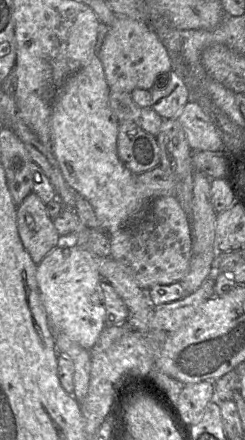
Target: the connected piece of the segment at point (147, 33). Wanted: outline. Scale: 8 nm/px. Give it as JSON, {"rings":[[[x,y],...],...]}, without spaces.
{"rings":[[[115,16],[98,52],[110,91],[131,93],[134,89],[150,90],[160,74],[172,70],[172,61],[164,45],[146,20]]]}

